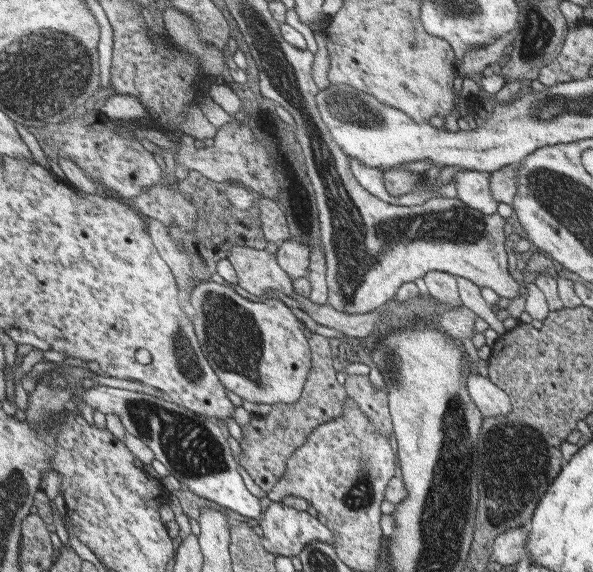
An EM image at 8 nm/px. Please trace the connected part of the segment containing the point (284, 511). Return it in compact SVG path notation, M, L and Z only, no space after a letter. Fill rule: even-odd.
M271 501L257 527L261 528L261 544L267 552L279 556L296 556L303 545L313 540L333 544L331 531L315 517L280 501Z

